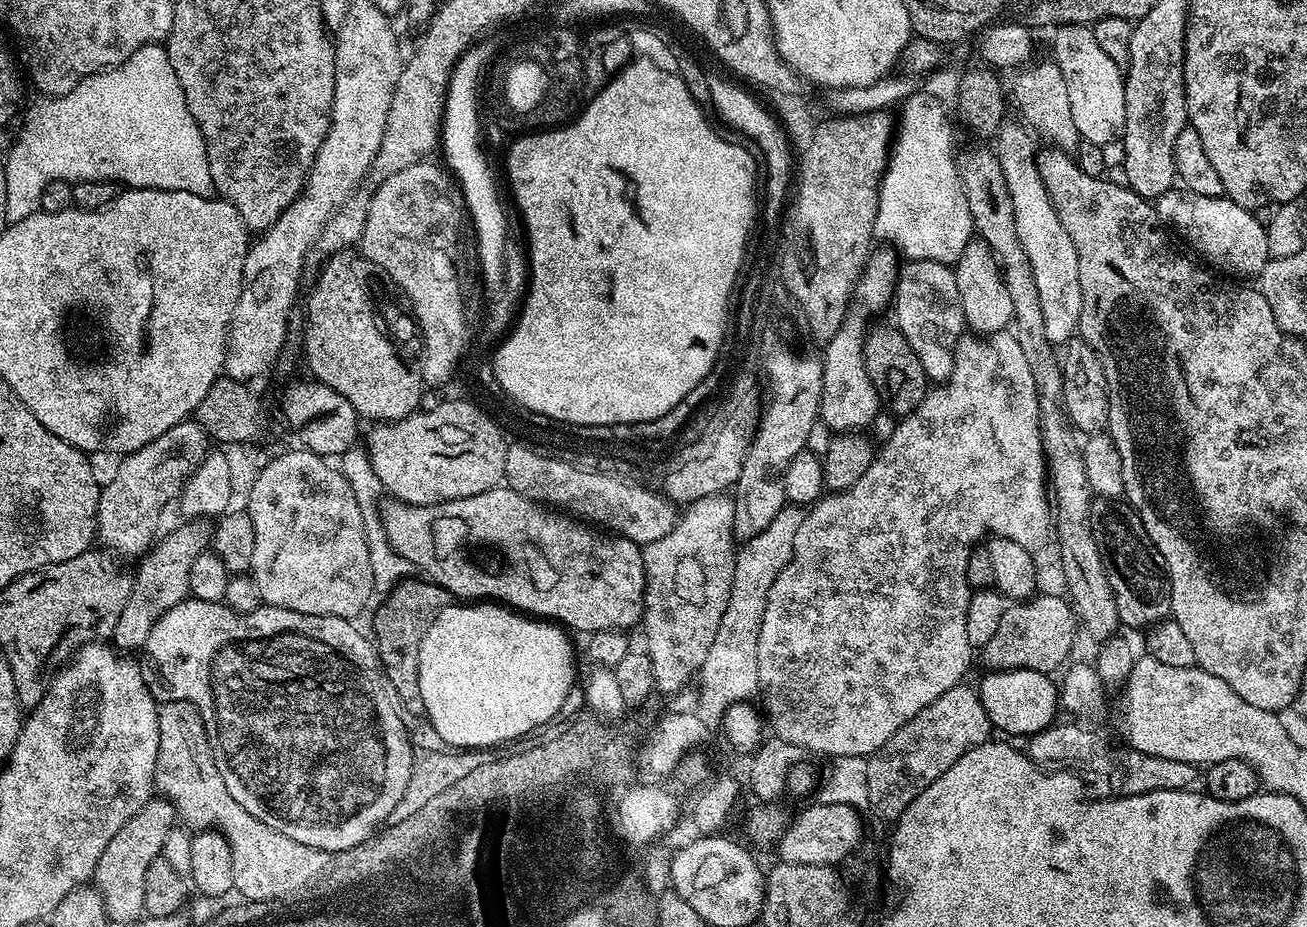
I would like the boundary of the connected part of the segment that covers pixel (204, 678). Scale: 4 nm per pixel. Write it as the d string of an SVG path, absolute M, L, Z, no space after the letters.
M189 598L166 610L166 614L162 614L158 622L154 622L154 630L150 630L142 649L145 660L142 664L144 681L157 701L185 700L198 710L206 726L212 757L234 802L238 802L238 806L258 818L258 822L266 822L266 826L278 830L278 834L286 834L286 838L294 838L294 842L302 842L302 846L310 846L319 851L348 850L365 842L368 836L387 821L411 778L414 749L409 740L405 717L398 711L386 687L373 641L364 640L363 634L354 625L352 620L343 620L337 616L298 614L294 610L267 606L258 607L250 613L242 613L229 608L224 602L215 604Z

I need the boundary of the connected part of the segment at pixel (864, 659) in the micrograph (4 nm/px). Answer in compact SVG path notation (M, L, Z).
M1011 331L995 332L994 335L984 339L976 334L961 336L954 354L954 370L950 370L950 378L943 381L939 386L929 387L921 400L921 404L911 413L905 415L899 422L901 424L889 434L888 441L881 448L879 445L878 451L872 457L872 465L866 470L866 474L862 474L862 478L858 478L858 482L854 482L854 486L850 486L846 492L825 495L804 512L804 521L798 526L798 534L794 534L794 550L790 562L778 574L778 578L774 578L774 586L770 586L770 594L766 598L766 610L762 614L762 626L758 634L758 682L760 683L758 696L759 699L764 699L765 709L763 708L763 711L766 713L767 723L768 720L772 723L774 736L782 739L783 742L788 742L792 746L800 748L805 753L817 752L820 756L828 756L827 758L837 756L863 756L869 758L900 727L905 726L906 722L910 722L920 710L925 709L936 698L941 697L946 690L950 690L951 687L961 683L965 679L963 676L967 674L972 655L974 655L973 646L969 642L966 633L966 611L969 609L969 598L972 593L972 587L967 580L966 568L970 553L979 543L977 541L980 539L983 541L988 535L1001 536L1002 538L1010 538L1010 542L1018 542L1018 546L1035 550L1035 548L1042 547L1048 538L1050 540L1050 533L1054 528L1053 509L1050 507L1049 500L1050 492L1046 487L1045 457L1039 424L1038 390L1035 389L1030 366L1026 363L1026 354L1022 354L1022 346L1018 346L1015 335Z

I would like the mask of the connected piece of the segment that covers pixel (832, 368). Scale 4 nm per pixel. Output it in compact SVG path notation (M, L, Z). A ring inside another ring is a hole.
M877 247L869 255L864 264L864 273L856 281L854 299L848 305L848 312L844 315L842 326L838 326L838 334L834 334L834 338L823 345L824 365L819 419L833 434L864 430L864 427L875 418L876 411L882 408L881 397L876 392L870 374L867 373L864 361L864 337L868 334L870 321L876 318L871 316L878 315L887 304L889 307L893 303L896 295L896 279L900 277L901 267L895 248Z

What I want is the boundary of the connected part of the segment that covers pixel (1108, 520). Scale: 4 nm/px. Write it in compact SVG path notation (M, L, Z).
M1096 498L1091 501L1091 524L1113 590L1114 602L1117 603L1121 625L1125 629L1148 630L1159 624L1171 613L1172 585L1168 582L1160 553L1146 534L1144 518L1127 503Z

